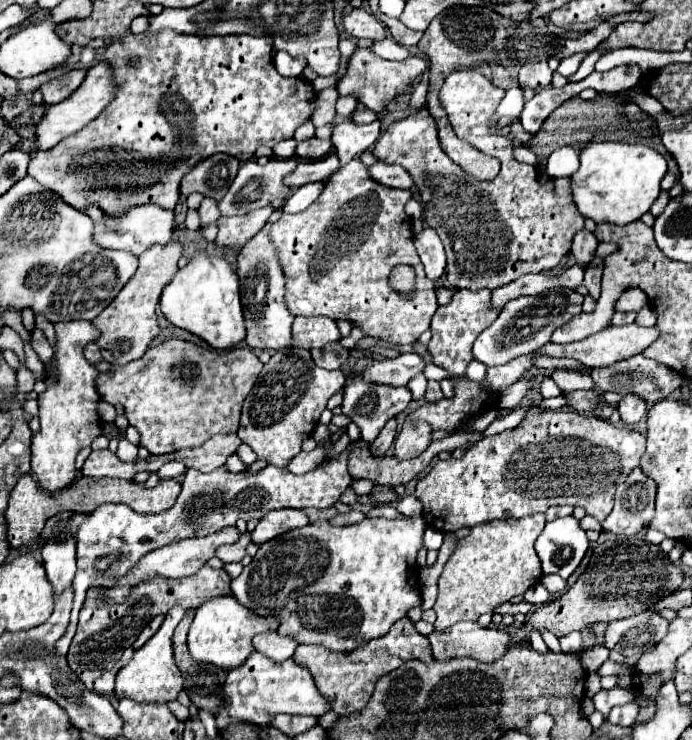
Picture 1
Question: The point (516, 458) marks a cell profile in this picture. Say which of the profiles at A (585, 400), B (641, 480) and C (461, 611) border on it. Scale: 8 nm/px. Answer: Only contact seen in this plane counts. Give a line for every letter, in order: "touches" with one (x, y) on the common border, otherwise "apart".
A: touches (584, 412)
B: touches (615, 491)
C: touches (507, 519)

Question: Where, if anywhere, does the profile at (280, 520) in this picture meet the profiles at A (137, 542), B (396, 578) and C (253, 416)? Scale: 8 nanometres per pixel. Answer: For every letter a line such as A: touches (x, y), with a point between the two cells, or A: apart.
A: touches (279, 509)
B: touches (284, 533)
C: apart

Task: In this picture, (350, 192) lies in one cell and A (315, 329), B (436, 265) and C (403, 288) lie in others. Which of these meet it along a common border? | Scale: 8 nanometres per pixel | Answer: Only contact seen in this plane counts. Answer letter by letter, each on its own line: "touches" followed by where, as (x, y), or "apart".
A: touches (316, 315)
B: touches (422, 262)
C: touches (397, 291)

